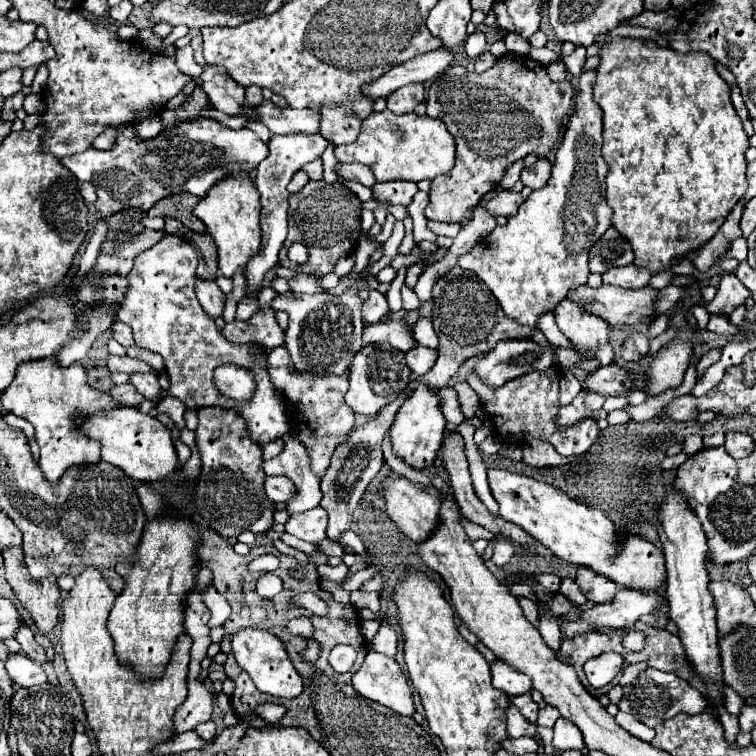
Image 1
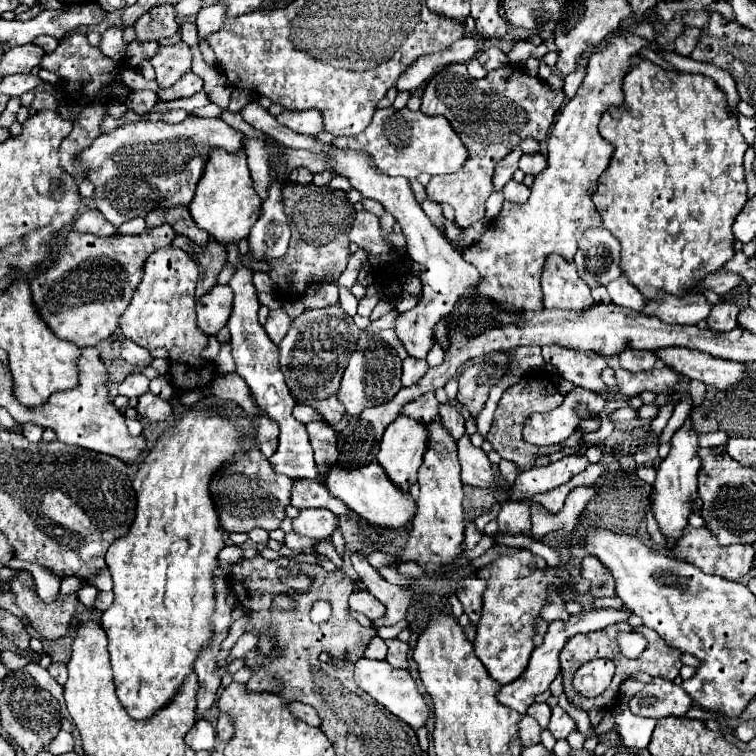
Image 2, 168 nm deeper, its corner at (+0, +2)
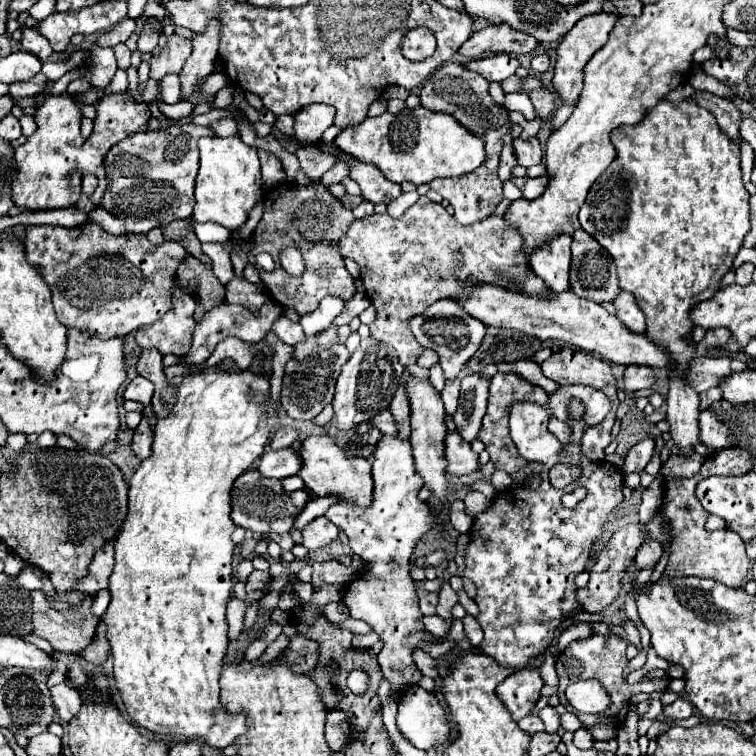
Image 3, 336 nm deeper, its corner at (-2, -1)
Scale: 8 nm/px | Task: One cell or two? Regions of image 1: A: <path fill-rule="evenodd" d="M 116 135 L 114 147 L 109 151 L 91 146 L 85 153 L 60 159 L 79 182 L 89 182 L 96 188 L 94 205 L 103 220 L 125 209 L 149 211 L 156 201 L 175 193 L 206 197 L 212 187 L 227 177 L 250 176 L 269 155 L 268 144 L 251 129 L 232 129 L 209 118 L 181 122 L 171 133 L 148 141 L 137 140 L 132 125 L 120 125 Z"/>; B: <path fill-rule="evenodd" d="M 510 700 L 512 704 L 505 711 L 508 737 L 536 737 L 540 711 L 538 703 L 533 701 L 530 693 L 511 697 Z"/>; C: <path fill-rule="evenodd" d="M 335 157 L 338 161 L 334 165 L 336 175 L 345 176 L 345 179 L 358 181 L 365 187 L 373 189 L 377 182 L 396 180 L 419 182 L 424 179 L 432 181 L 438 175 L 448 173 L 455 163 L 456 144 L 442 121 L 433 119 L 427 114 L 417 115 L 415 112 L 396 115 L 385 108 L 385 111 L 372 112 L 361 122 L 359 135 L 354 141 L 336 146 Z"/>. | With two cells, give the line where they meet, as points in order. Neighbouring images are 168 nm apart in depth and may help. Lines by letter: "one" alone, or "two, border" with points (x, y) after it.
A: one
B: two, border (511, 704), (530, 722), (536, 724)
C: two, border (338, 162), (359, 162), (372, 172), (377, 181)

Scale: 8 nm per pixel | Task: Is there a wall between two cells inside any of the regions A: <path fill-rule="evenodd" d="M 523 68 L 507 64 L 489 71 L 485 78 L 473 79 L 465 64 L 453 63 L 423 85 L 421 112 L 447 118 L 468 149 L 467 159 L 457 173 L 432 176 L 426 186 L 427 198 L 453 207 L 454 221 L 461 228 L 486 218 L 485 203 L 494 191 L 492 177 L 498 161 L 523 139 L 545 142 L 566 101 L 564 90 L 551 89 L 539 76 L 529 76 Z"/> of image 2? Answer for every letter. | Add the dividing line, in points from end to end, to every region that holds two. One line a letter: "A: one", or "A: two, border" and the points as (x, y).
A: one

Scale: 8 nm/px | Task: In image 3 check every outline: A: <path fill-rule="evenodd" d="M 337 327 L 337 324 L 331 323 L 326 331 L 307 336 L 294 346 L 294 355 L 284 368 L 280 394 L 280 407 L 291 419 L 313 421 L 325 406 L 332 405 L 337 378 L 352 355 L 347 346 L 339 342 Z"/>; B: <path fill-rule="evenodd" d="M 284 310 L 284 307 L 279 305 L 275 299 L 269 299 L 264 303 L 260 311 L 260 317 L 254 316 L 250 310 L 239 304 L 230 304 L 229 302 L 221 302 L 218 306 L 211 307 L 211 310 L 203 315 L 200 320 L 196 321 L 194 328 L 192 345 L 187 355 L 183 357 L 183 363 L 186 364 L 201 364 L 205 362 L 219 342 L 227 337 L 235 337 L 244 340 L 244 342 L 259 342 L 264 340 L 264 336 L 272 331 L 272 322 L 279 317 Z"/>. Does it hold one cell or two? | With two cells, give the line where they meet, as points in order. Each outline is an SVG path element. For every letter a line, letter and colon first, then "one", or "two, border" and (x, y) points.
A: one
B: one

